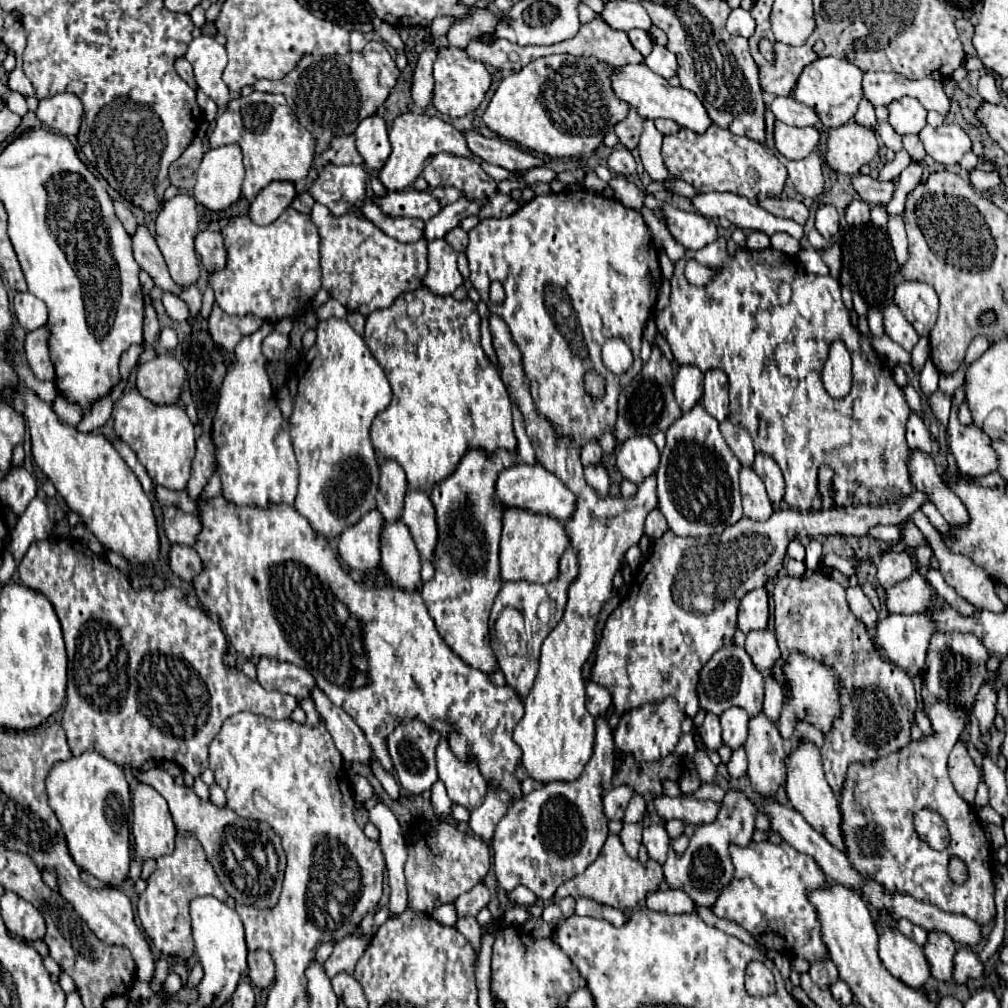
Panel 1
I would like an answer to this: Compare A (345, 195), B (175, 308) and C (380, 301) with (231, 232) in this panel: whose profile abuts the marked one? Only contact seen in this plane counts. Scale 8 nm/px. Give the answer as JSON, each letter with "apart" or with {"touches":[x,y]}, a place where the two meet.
{"A":"apart","B":"apart","C":{"touches":[319,248]}}

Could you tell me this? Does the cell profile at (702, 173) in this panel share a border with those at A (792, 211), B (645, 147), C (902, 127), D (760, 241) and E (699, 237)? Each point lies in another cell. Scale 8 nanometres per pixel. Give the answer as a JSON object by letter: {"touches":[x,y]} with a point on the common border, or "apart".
{"A":{"touches":[771,198]},"B":{"touches":[662,159]},"C":"apart","D":"apart","E":"apart"}

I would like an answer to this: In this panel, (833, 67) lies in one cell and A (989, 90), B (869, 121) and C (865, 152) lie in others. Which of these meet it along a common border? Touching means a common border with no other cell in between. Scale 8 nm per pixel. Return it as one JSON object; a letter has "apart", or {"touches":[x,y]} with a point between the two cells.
{"A":"apart","B":{"touches":[858,108]},"C":{"touches":[841,124]}}

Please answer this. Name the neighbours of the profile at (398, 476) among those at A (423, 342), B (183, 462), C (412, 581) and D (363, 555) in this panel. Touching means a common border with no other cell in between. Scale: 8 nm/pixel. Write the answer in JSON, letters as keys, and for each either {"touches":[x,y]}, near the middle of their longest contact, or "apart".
{"A":{"touches":[402,469]},"B":"apart","C":{"touches":[393,522]},"D":{"touches":[381,514]}}

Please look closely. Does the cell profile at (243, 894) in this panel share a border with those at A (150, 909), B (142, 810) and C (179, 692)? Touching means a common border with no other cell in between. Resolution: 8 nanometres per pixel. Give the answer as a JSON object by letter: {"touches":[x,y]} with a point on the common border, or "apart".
{"A":{"touches":[207,862]},"B":{"touches":[166,802]},"C":{"touches":[132,767]}}

